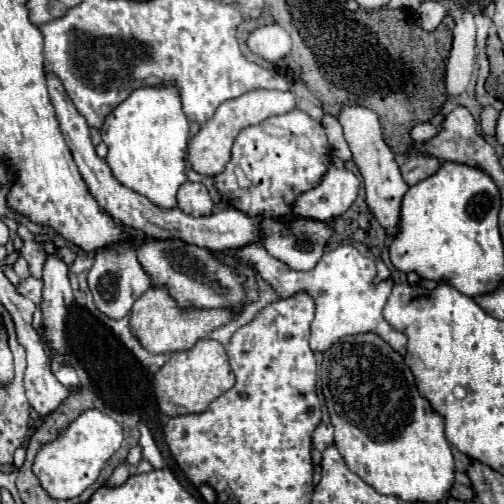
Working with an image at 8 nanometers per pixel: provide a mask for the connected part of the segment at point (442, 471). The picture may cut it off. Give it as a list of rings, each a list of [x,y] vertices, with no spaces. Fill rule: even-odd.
[[[362,333],[334,343],[324,353],[320,371],[326,407],[334,425],[334,443],[348,469],[352,469],[362,481],[382,495],[410,503],[446,501],[454,481],[454,457],[444,437],[444,417],[434,413],[430,403],[420,397],[414,385],[414,375],[404,365],[404,359],[378,335]]]

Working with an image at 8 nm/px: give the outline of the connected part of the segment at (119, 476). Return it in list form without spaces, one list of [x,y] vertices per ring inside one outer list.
[[[122,463],[122,465],[118,465],[118,467],[114,469],[114,473],[112,473],[112,477],[106,481],[106,485],[108,485],[108,487],[118,487],[118,485],[122,485],[128,477],[130,477],[130,465],[128,465],[128,463]]]

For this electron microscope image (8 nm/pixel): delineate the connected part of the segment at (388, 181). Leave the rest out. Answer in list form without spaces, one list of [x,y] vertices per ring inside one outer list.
[[[350,105],[350,107],[342,109],[338,121],[344,129],[344,139],[350,145],[350,151],[354,155],[352,159],[362,173],[364,187],[366,187],[366,203],[368,203],[370,211],[374,213],[374,217],[384,225],[388,235],[394,235],[396,227],[398,227],[398,219],[400,219],[402,195],[408,191],[408,185],[402,179],[396,155],[390,151],[390,147],[384,141],[378,115],[366,107]]]

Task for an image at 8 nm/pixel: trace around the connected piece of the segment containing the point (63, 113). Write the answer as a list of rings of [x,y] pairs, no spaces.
[[[48,75],[48,93],[50,93],[50,99],[52,99],[54,111],[58,115],[62,135],[64,135],[66,145],[70,147],[70,151],[74,155],[74,161],[76,161],[80,173],[82,173],[82,179],[86,181],[90,193],[98,201],[98,205],[104,211],[108,211],[116,221],[122,221],[126,227],[130,227],[136,233],[146,235],[146,237],[154,237],[154,239],[172,239],[172,237],[178,237],[178,239],[182,239],[186,243],[194,243],[198,247],[208,247],[212,251],[240,249],[240,247],[250,245],[250,243],[260,243],[260,239],[262,239],[262,229],[260,229],[262,217],[252,217],[252,215],[248,215],[244,211],[238,211],[234,207],[222,209],[222,211],[212,213],[208,217],[190,217],[190,215],[182,213],[178,207],[168,209],[168,211],[160,209],[154,203],[150,203],[144,195],[140,195],[140,193],[124,187],[120,181],[114,179],[112,169],[108,167],[106,159],[102,159],[102,157],[96,155],[92,139],[90,139],[90,127],[88,127],[86,119],[74,107],[74,103],[70,101],[70,97],[66,95],[66,91],[64,91],[64,87],[58,81],[56,75]]]

